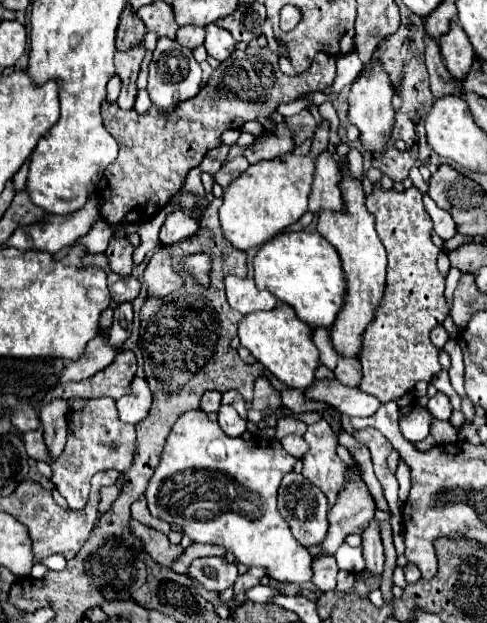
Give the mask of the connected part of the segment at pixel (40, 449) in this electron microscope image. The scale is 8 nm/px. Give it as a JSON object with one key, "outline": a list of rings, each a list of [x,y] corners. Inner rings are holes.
{"outline":[[[32,430],[32,432],[24,432],[20,434],[20,438],[24,440],[24,446],[26,446],[26,452],[28,452],[28,458],[34,458],[34,460],[44,460],[48,462],[50,456],[46,452],[46,444],[44,444],[44,438],[42,438],[42,430]]]}

